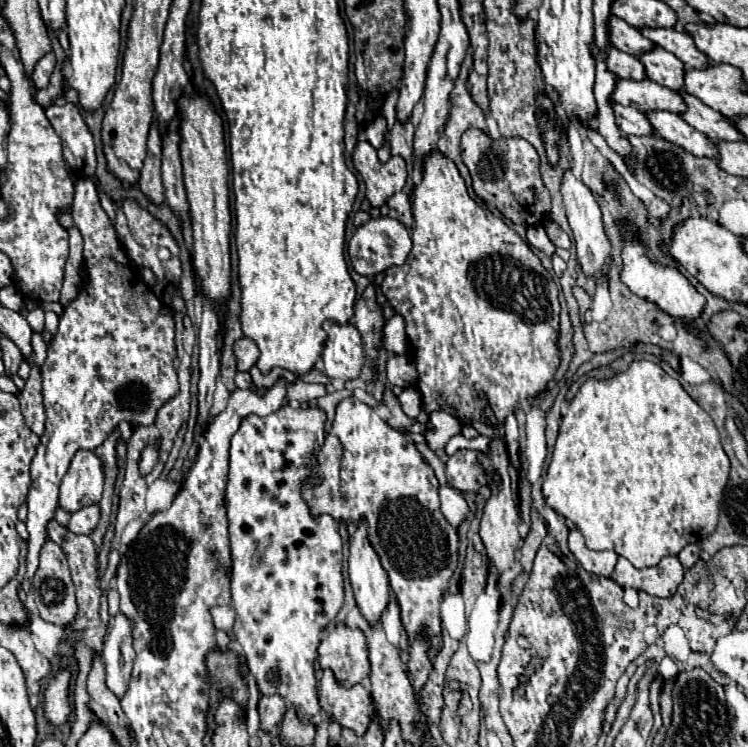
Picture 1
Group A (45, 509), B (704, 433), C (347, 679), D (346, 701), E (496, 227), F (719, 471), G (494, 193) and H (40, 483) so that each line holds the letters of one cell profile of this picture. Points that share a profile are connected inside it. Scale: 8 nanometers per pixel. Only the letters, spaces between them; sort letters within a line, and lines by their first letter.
A H
B F
C
D
E
G

